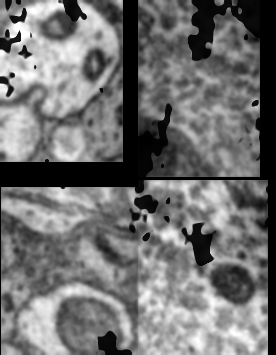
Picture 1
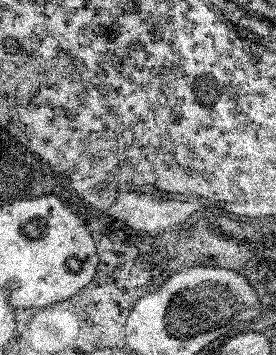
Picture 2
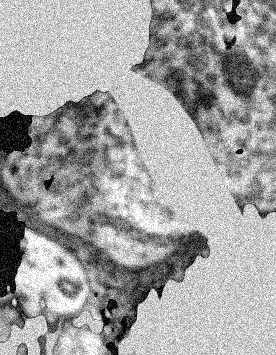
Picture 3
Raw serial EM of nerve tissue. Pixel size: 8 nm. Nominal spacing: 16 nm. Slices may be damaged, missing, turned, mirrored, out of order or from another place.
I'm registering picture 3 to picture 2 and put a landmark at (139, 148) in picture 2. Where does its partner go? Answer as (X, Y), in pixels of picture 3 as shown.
(111, 176)

